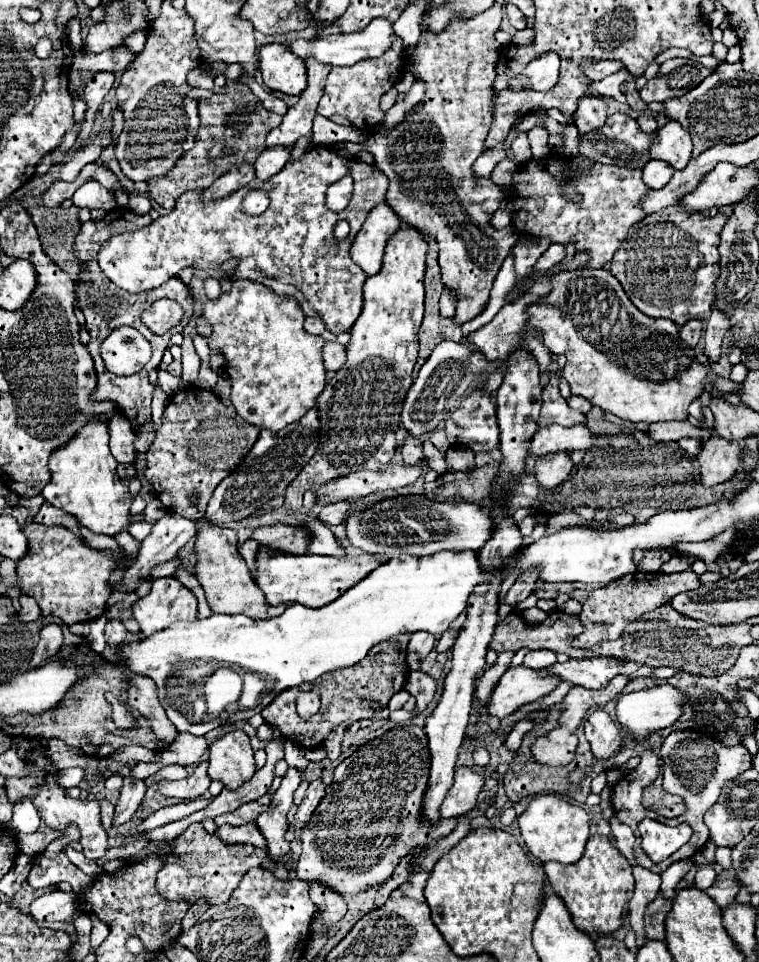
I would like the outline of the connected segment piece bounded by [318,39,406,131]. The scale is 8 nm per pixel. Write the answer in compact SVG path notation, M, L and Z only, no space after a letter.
M394 41L394 45L378 59L364 59L352 67L334 67L330 77L326 79L326 89L322 101L318 105L318 115L330 119L332 115L342 115L352 121L360 131L372 129L384 121L384 111L380 109L380 97L394 87L400 73L404 71L404 49L402 41Z

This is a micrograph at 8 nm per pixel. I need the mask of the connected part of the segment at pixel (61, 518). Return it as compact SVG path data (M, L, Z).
M44 503L44 505L40 507L40 511L38 511L38 515L36 515L34 521L42 523L42 525L62 525L62 527L66 527L66 529L72 529L72 533L74 533L76 537L82 537L80 527L78 527L78 521L76 521L74 517L66 515L64 511L58 511L56 507L52 507L52 505L48 505L48 503Z

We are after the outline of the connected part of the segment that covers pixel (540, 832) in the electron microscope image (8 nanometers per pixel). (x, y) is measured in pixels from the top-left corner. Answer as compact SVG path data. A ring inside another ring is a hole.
M538 795L534 797L526 811L518 817L520 835L528 847L528 851L538 857L542 863L558 861L558 863L576 863L586 847L590 837L590 817L584 807L572 805L556 795Z

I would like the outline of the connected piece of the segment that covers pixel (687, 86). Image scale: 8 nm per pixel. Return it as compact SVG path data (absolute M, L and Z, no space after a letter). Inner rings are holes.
M672 59L660 65L660 71L654 79L646 81L640 89L640 97L646 103L666 101L672 97L682 97L694 87L698 87L712 69L692 61L692 59Z

